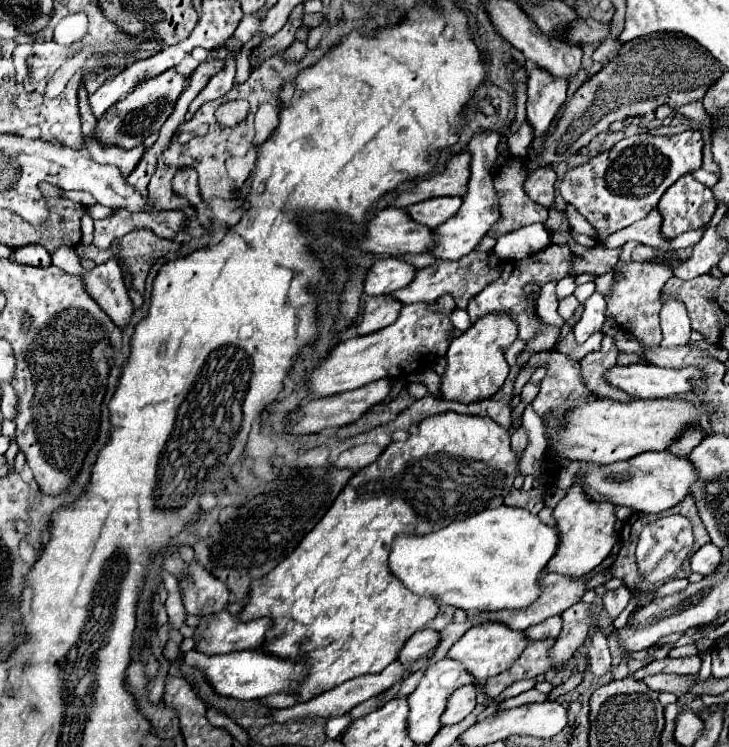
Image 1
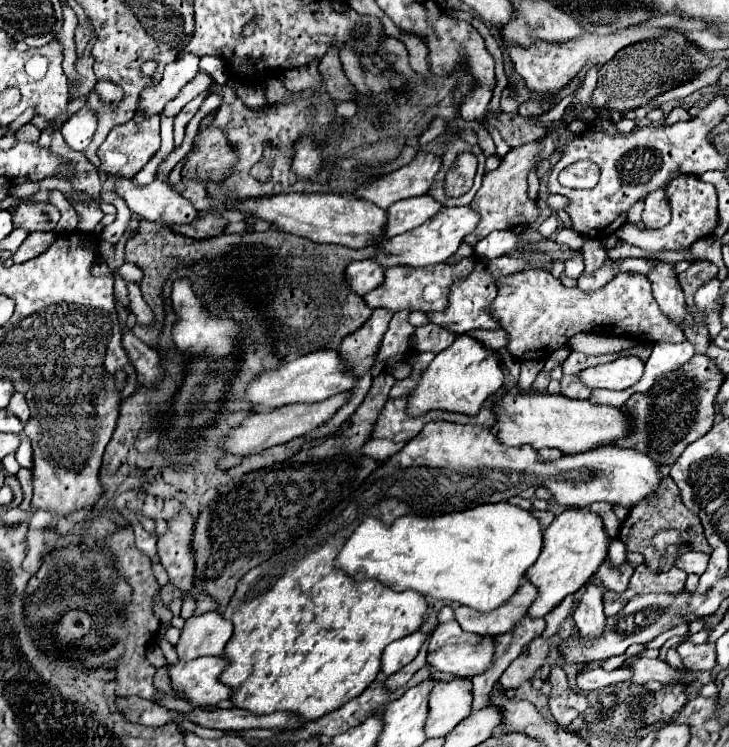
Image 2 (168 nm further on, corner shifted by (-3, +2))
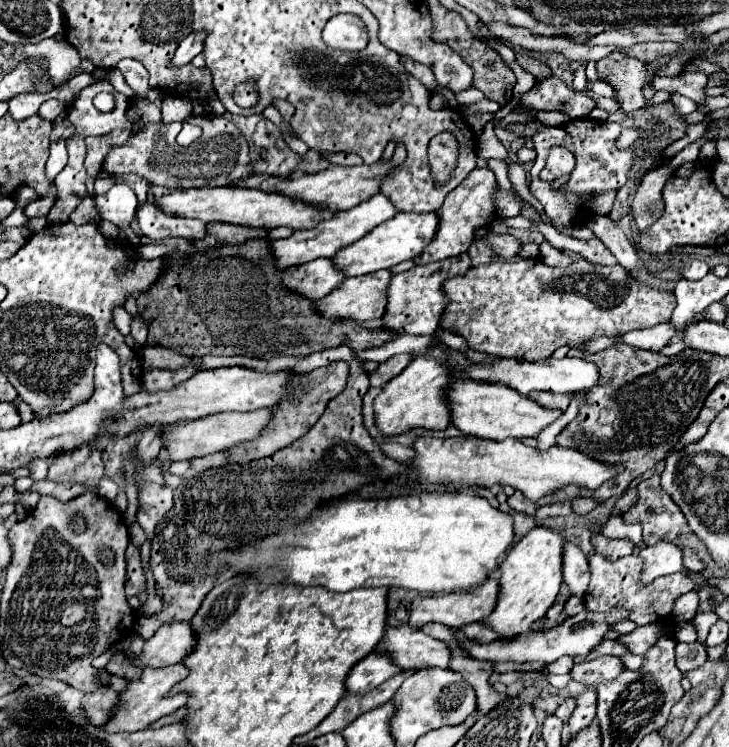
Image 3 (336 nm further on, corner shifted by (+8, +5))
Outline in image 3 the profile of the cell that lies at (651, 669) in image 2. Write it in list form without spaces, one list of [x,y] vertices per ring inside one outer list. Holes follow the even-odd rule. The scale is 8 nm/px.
[[[602,657],[594,661],[576,661],[572,669],[572,679],[584,683],[586,687],[596,687],[602,681],[616,679],[624,671],[624,661],[620,657]]]

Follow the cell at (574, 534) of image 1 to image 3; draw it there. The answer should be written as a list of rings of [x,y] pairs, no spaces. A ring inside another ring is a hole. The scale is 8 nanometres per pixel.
[[[544,525],[534,527],[520,543],[516,543],[500,565],[500,587],[504,587],[500,605],[496,605],[496,611],[492,611],[488,619],[482,619],[482,623],[492,625],[500,637],[512,637],[528,631],[536,619],[544,617],[554,605],[562,585],[562,559],[566,543],[566,537]]]

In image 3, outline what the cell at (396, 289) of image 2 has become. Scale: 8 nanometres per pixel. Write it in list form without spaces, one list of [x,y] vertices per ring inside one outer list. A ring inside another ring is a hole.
[[[380,269],[360,277],[348,277],[344,287],[332,291],[320,301],[324,315],[344,315],[346,319],[370,321],[382,319],[386,311],[386,291],[390,287],[394,273],[390,269]]]

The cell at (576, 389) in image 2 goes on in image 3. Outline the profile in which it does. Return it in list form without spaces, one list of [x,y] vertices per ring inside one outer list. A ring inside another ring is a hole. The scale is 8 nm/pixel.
[[[532,391],[528,397],[530,397],[530,399],[536,399],[536,403],[540,403],[542,407],[560,407],[562,411],[566,411],[566,407],[568,407],[568,403],[570,403],[570,393]]]

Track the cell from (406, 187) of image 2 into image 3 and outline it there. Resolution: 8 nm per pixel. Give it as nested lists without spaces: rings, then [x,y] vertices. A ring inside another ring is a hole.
[[[378,161],[372,165],[358,165],[358,167],[330,165],[328,169],[316,173],[316,175],[302,175],[296,179],[286,179],[276,187],[276,191],[284,193],[288,197],[298,197],[298,199],[308,201],[308,203],[330,207],[332,211],[348,211],[348,209],[360,205],[362,201],[370,199],[372,195],[380,193],[382,181],[390,173],[394,173],[394,169],[398,169],[398,167],[392,165],[392,161]]]

